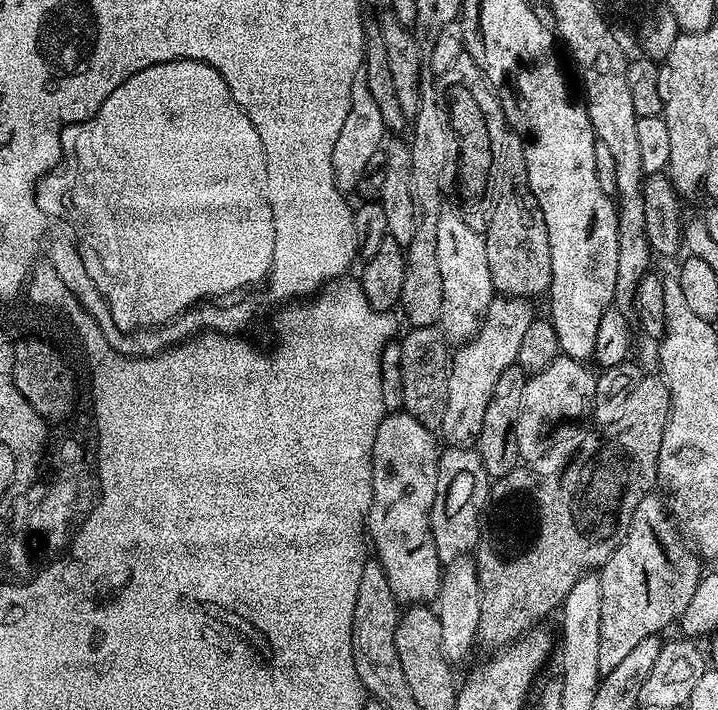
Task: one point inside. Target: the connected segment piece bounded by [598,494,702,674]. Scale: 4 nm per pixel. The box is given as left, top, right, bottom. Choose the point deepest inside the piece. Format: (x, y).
(647, 583)

